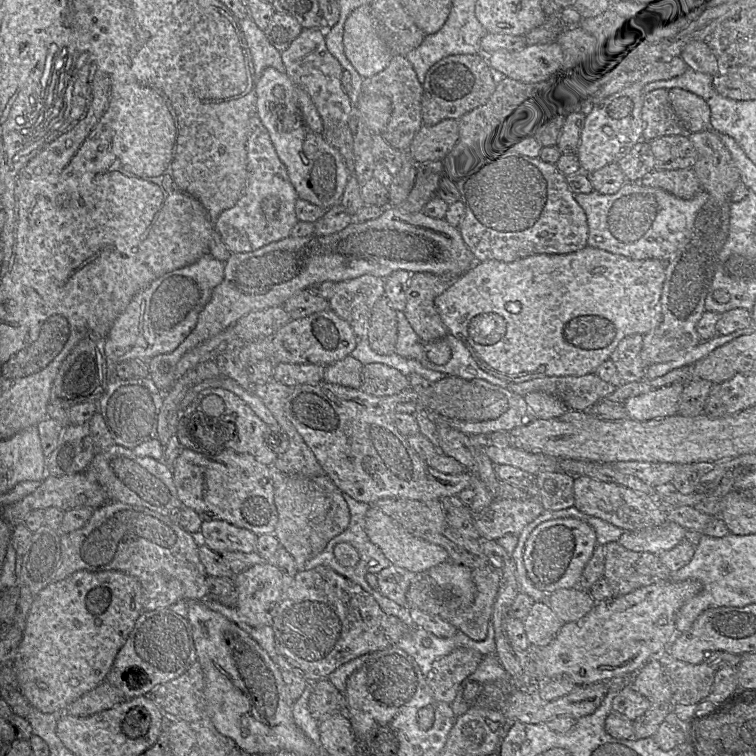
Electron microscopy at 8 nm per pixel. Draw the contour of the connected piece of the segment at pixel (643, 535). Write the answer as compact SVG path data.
M667 521L659 527L642 531L625 531L618 543L634 552L660 554L677 546L685 538L685 533L684 527Z

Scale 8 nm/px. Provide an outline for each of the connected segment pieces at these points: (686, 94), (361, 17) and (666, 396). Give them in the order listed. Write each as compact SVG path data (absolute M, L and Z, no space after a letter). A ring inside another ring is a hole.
M680 88L668 90L670 103L686 128L706 128L709 126L709 108L697 94Z
M372 4L353 12L345 27L345 53L360 75L371 78L384 71L395 54L380 35Z
M682 382L672 383L627 399L623 404L627 418L648 421L676 415L684 386L685 383Z

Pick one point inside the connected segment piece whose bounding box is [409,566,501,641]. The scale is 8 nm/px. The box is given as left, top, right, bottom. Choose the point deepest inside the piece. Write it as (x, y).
(475, 619)

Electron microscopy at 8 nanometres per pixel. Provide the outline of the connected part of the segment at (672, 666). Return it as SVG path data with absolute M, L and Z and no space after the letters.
M667 649L657 658L662 665L664 676L670 688L672 703L674 705L699 705L705 702L710 695L716 672L726 666L738 667L742 656L728 652L715 652L709 654L700 664L690 664L675 659Z

